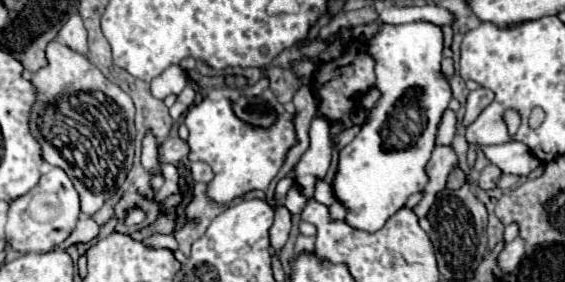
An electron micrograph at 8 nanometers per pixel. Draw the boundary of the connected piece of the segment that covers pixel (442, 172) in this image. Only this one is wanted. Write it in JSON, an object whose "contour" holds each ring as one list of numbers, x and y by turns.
{"contour":[[438,145,434,151,432,151,432,157,426,165,426,173,430,177,428,185,422,189,422,199,420,203,414,207,414,213,418,217,426,217,430,205,434,203,434,197,438,191,442,191,446,187,446,177,448,173,452,171,452,167,458,167,458,157,454,153,454,149,448,145,448,147,442,147]]}

